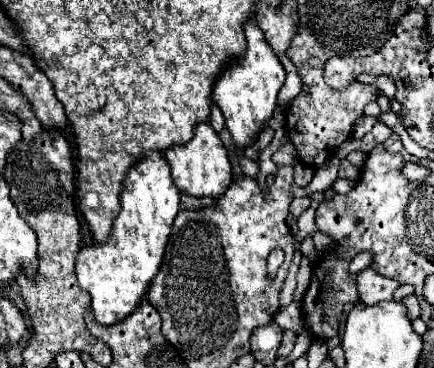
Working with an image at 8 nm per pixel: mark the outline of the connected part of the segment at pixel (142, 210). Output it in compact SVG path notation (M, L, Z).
M147 152L145 158L129 170L121 192L121 212L109 240L81 248L75 262L79 286L91 294L91 310L97 324L119 324L143 302L153 278L161 270L169 234L179 212L179 198L181 192L171 182L171 168L163 154Z

